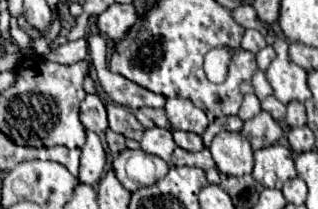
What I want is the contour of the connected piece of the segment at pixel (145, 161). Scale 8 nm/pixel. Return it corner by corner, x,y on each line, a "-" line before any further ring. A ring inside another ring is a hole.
124,150
114,158
112,164
120,184
130,192
158,182
168,172
168,164
162,158
142,150

